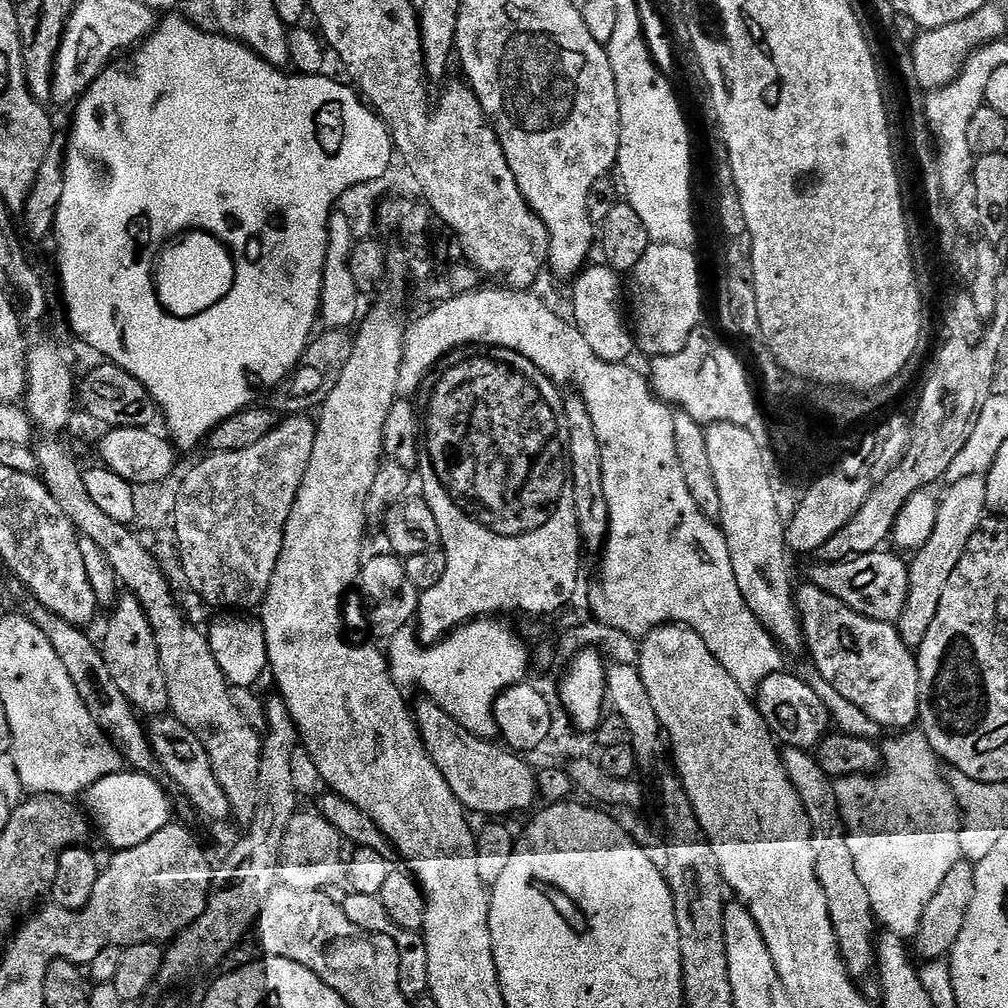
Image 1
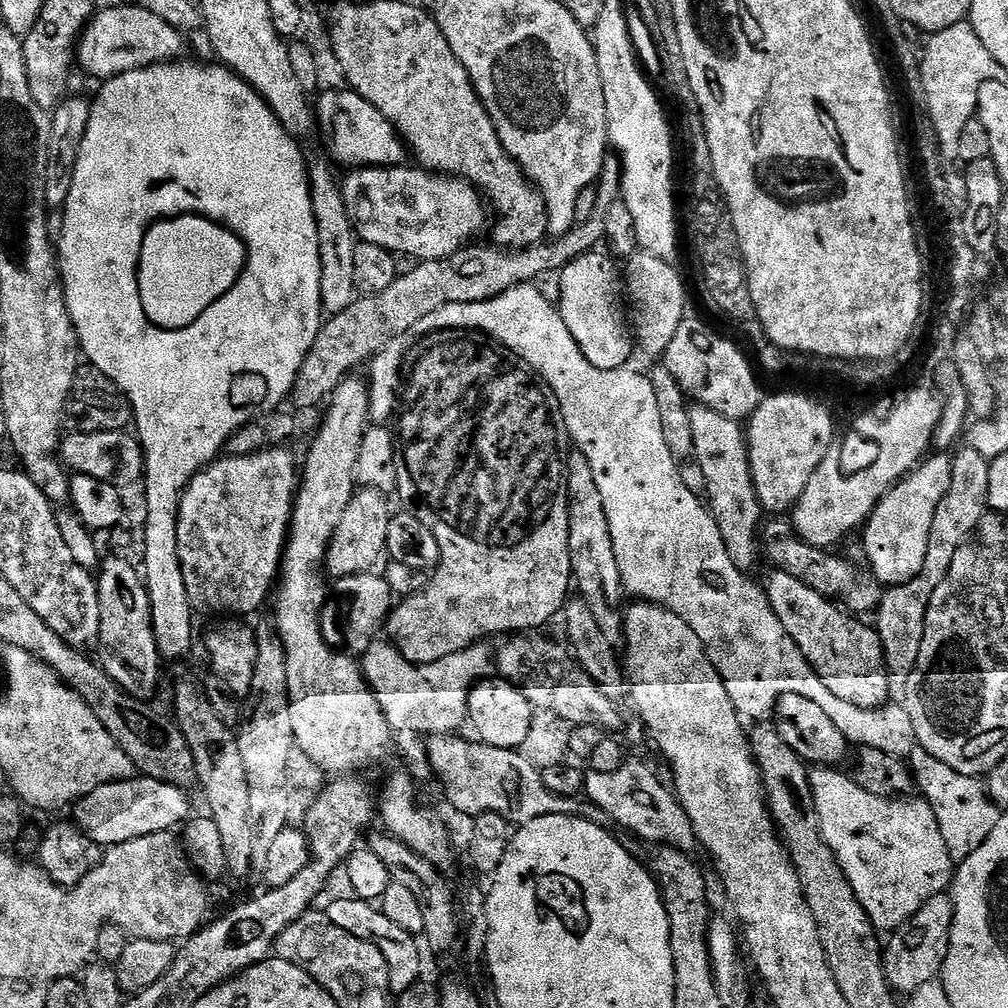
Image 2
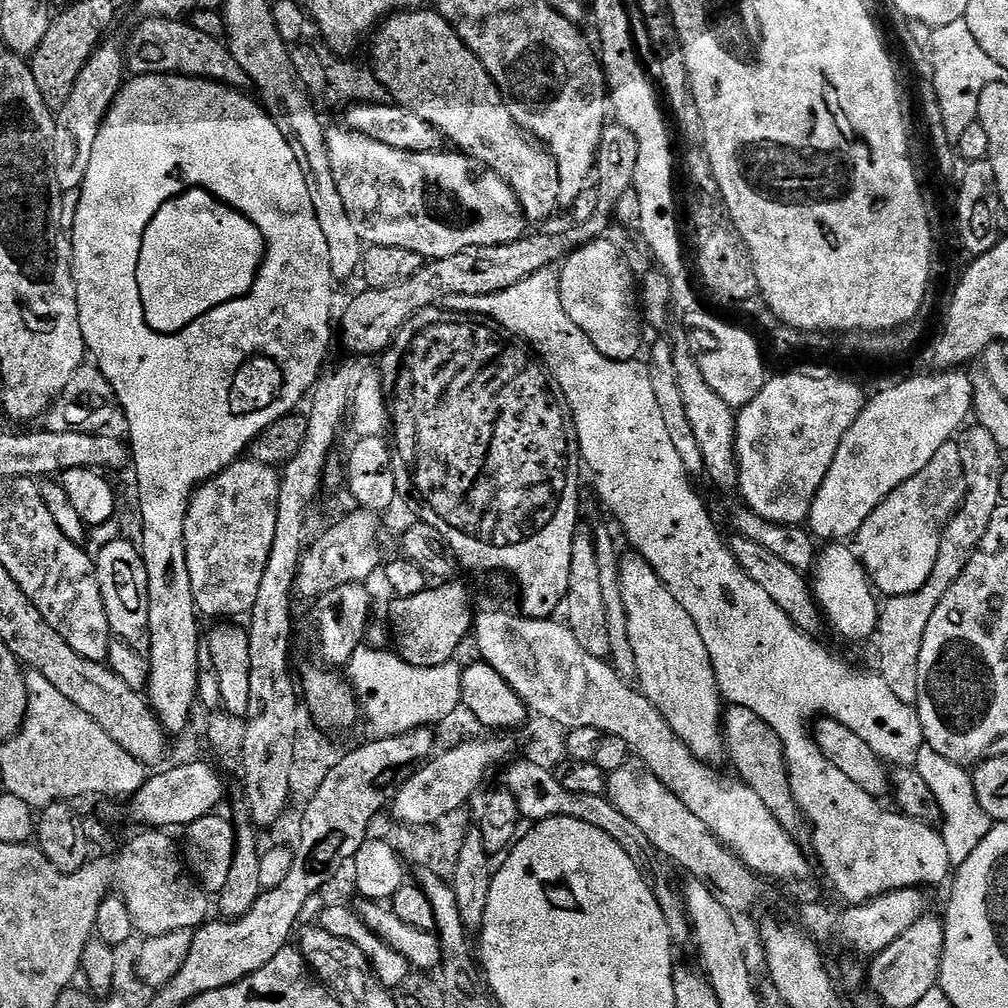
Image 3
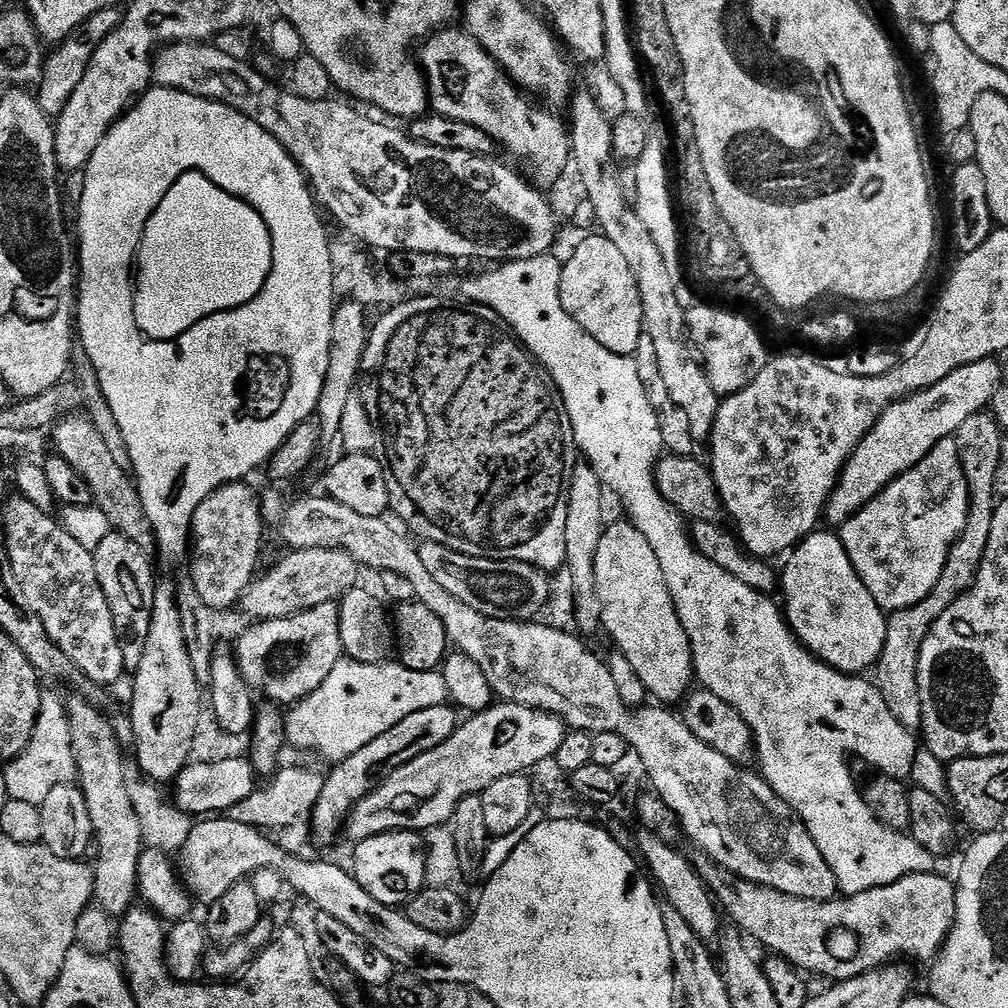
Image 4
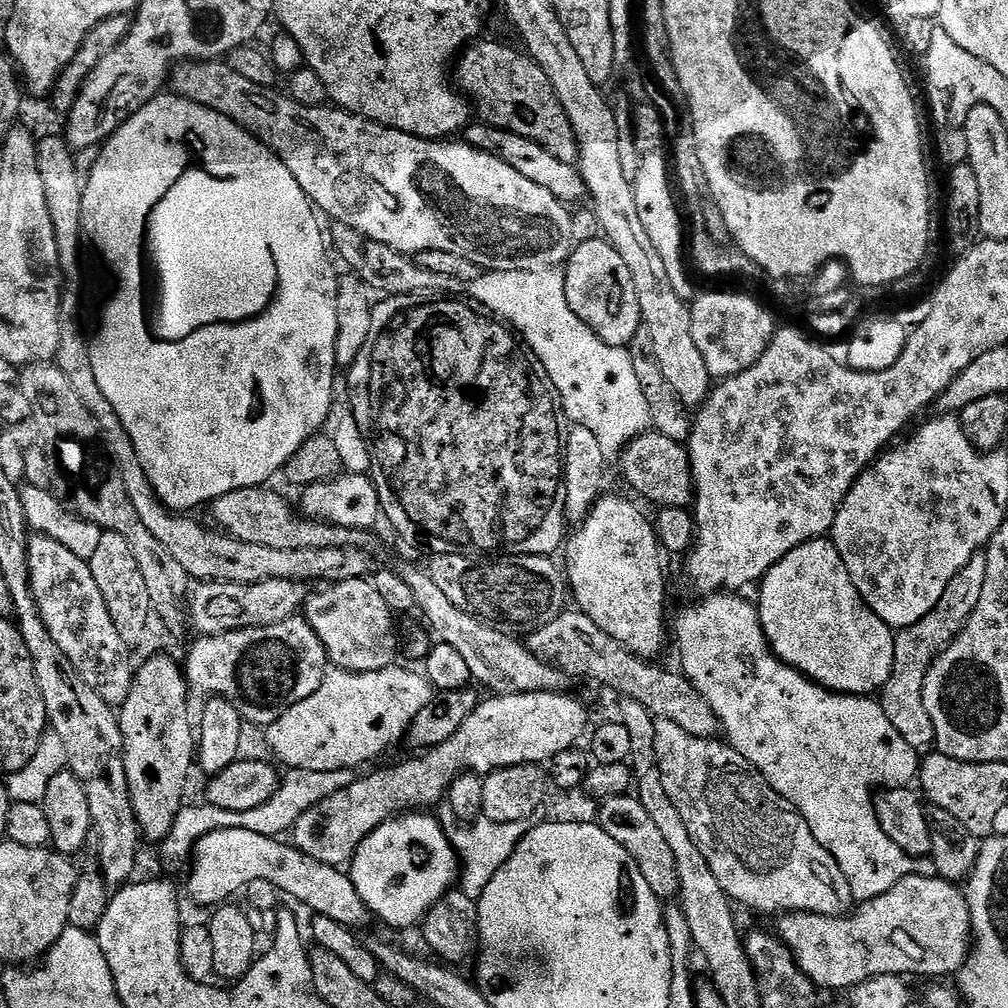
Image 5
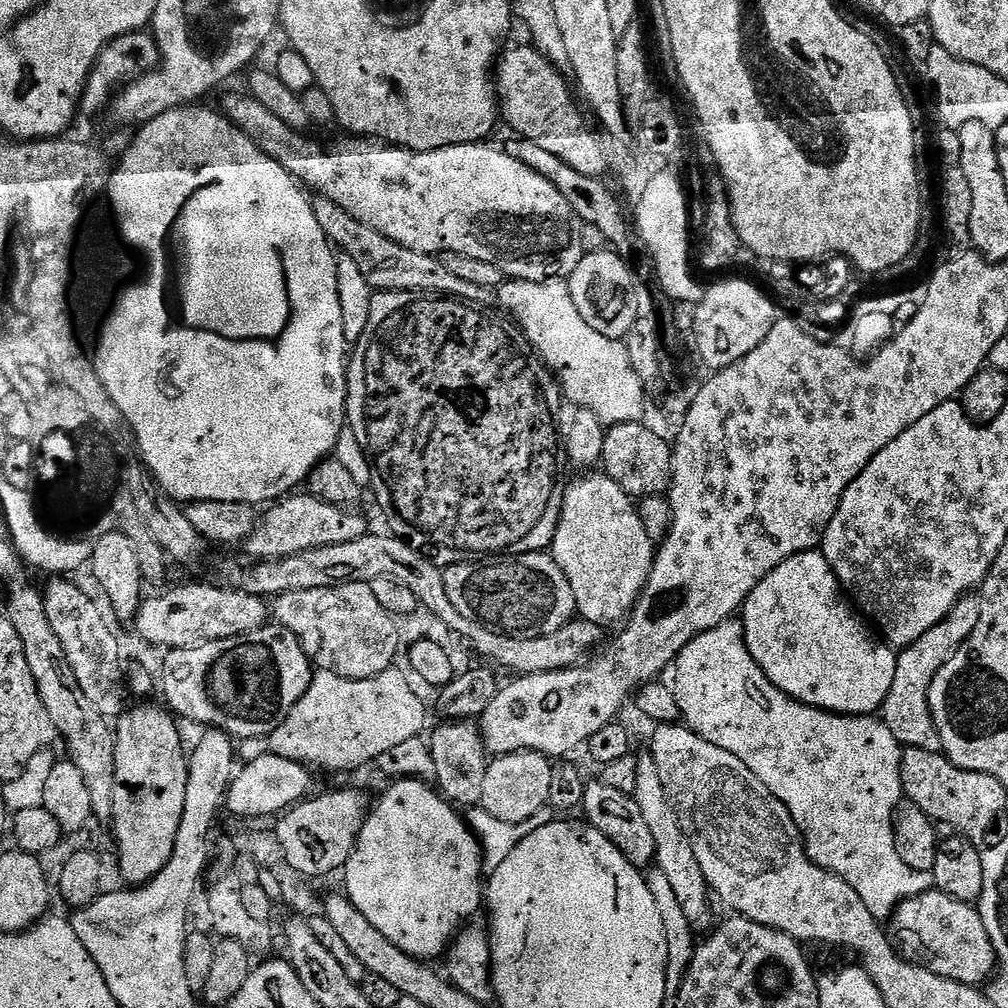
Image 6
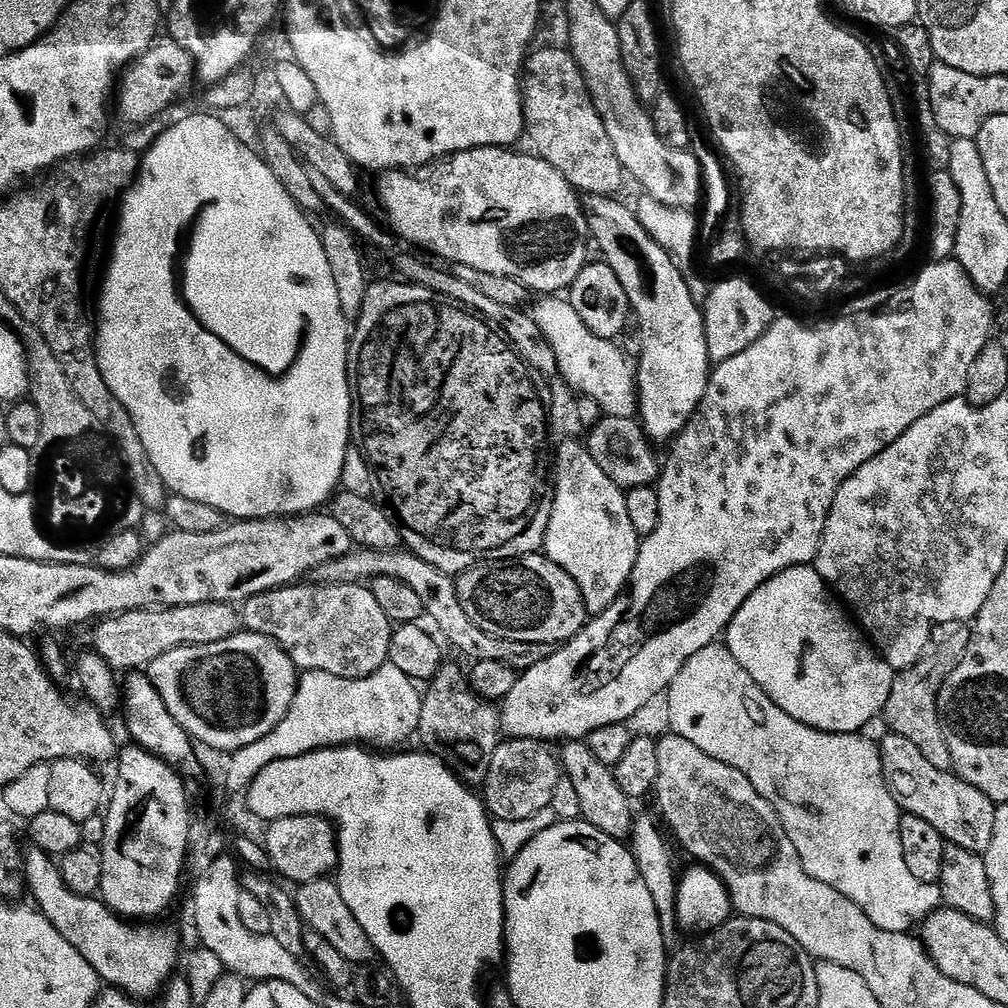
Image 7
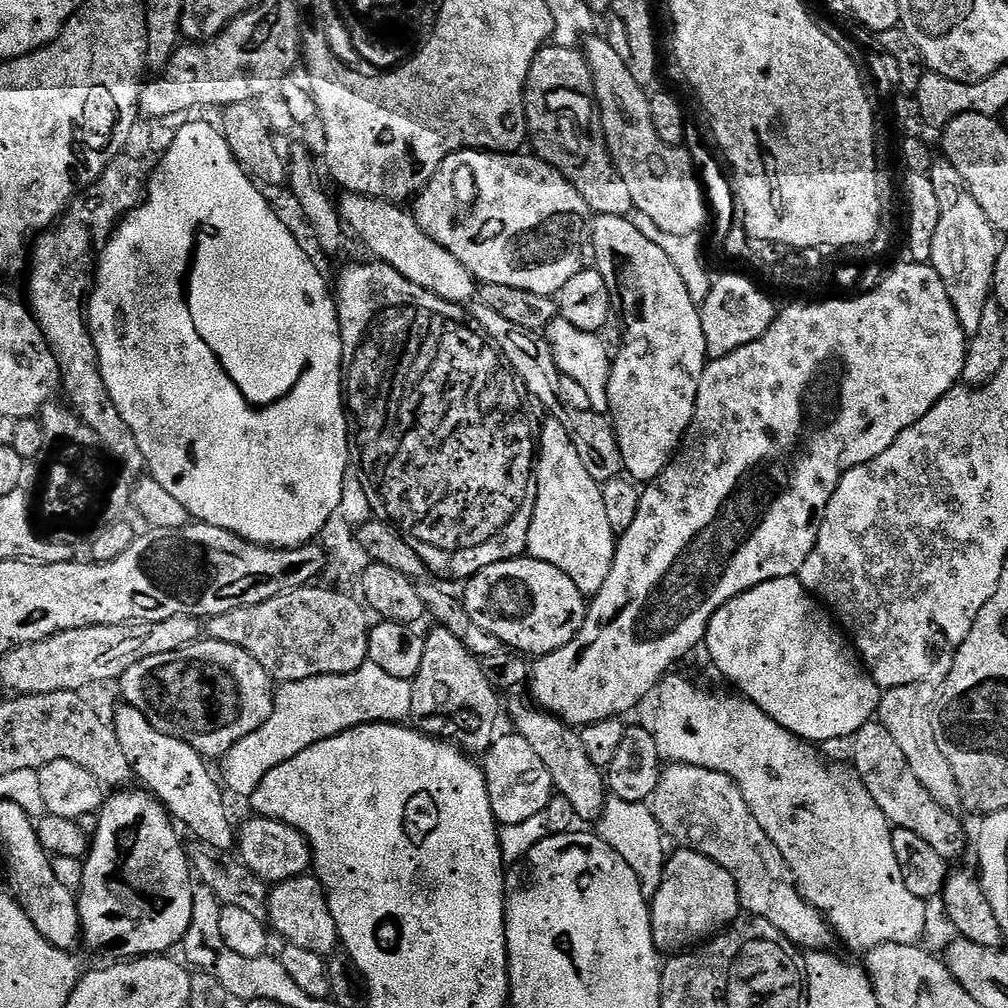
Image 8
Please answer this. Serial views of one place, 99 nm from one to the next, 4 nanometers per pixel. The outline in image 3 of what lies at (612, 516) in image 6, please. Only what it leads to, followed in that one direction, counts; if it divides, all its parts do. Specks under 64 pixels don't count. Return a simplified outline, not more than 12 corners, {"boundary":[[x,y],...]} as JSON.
{"boundary":[[641,556],[620,585],[639,691],[697,760],[726,756],[694,618]]}

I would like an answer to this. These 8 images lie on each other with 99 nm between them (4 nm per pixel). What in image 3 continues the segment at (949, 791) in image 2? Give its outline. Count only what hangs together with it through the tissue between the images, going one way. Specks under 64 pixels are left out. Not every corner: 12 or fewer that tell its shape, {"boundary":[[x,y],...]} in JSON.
{"boundary":[[924,745],[915,768],[938,801],[954,868],[993,821],[971,773]]}

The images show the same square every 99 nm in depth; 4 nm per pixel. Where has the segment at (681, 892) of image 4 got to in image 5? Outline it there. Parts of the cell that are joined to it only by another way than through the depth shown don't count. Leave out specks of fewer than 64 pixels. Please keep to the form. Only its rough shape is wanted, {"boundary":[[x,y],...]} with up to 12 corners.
{"boundary":[[635,795],[599,805],[598,823],[662,902],[679,897],[674,853]]}

